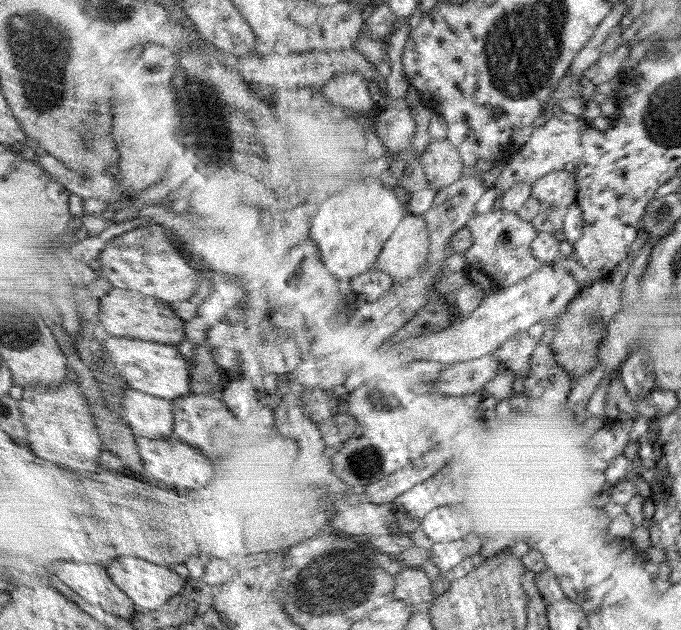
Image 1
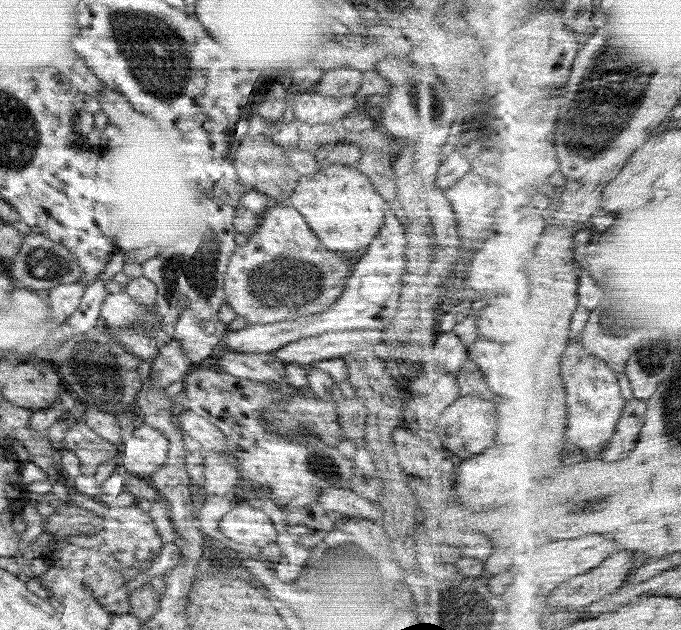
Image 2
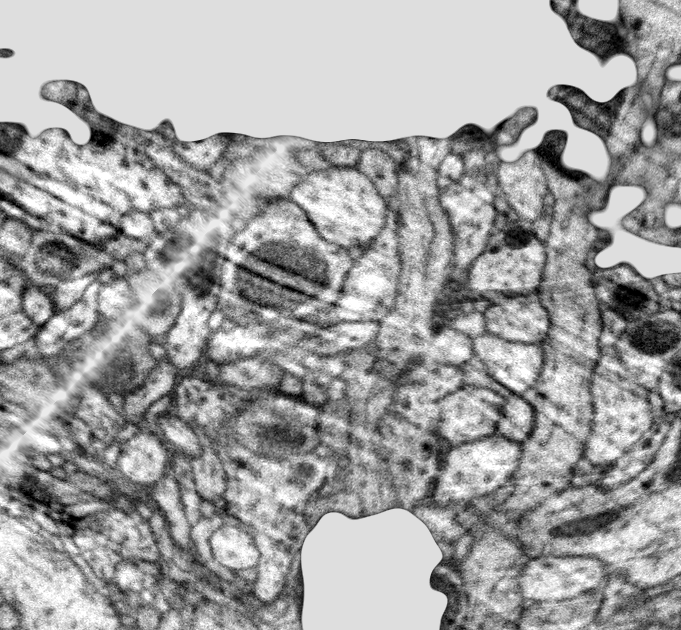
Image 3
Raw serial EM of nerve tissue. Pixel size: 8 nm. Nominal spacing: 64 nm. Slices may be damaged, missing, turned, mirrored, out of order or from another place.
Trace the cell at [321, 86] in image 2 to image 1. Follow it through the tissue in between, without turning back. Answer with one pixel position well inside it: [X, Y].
[353, 91]

